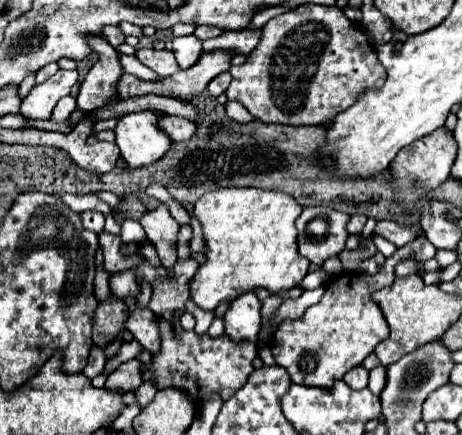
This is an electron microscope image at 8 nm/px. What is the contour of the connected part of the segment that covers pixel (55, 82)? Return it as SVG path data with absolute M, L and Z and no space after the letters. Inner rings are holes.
M57 70L47 82L35 84L21 102L21 114L31 120L49 120L57 100L69 94L77 82L77 70Z

